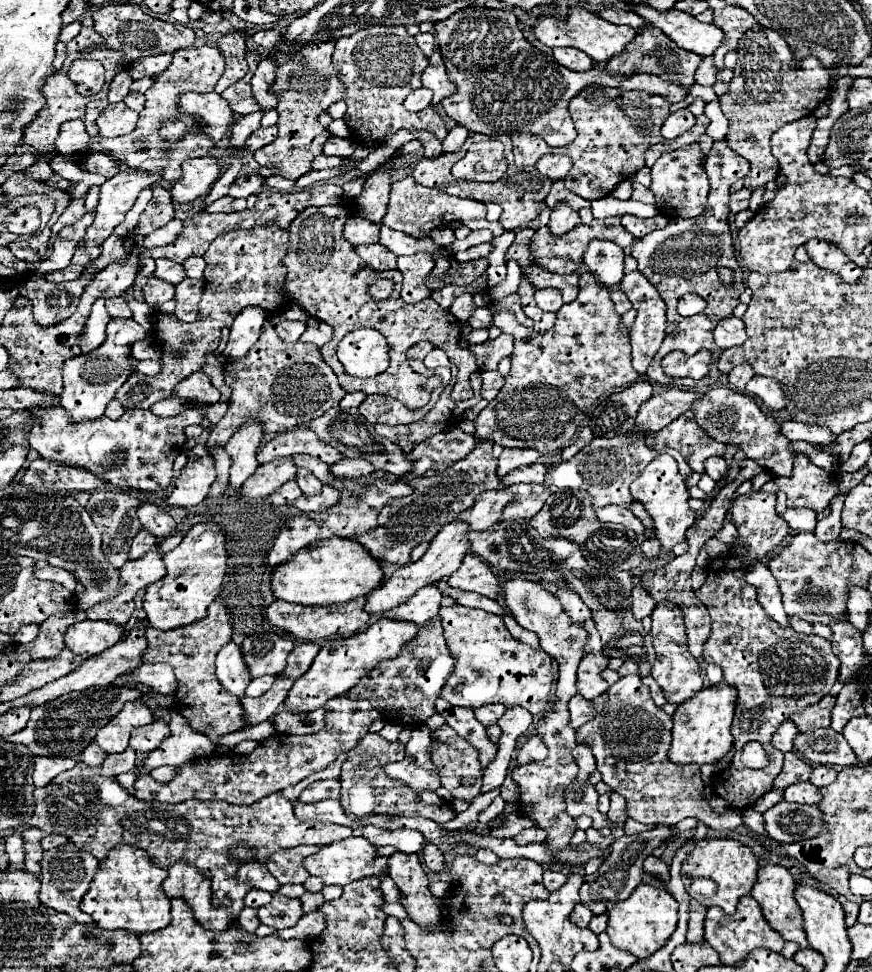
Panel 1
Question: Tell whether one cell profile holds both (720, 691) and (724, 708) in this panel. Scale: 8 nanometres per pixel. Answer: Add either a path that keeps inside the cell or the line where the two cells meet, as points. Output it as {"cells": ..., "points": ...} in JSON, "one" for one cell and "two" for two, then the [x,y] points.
{"cells":"one","points":[[723,700]]}

